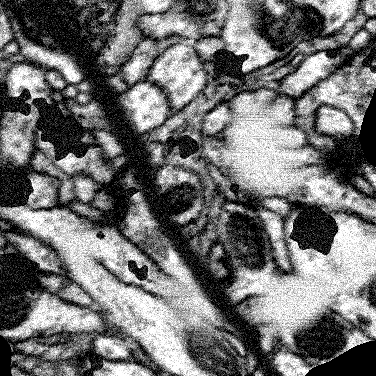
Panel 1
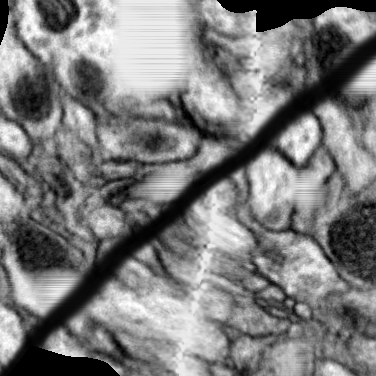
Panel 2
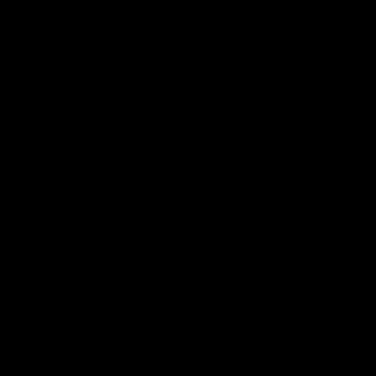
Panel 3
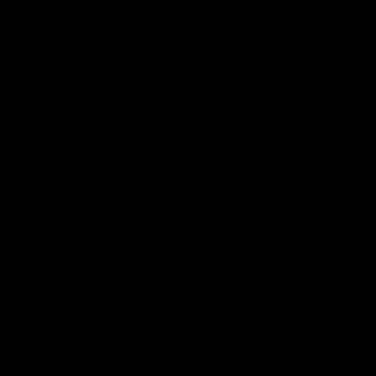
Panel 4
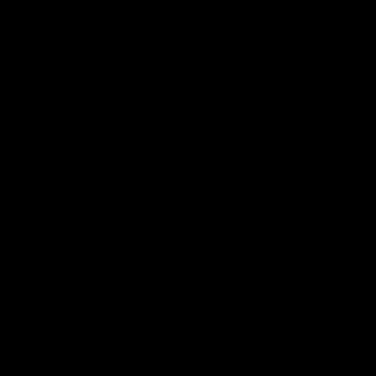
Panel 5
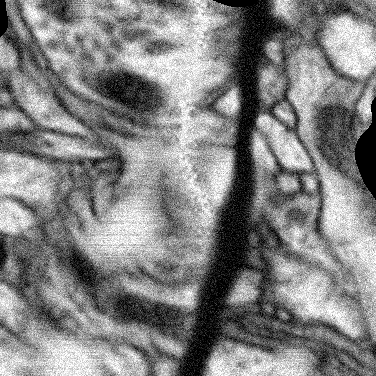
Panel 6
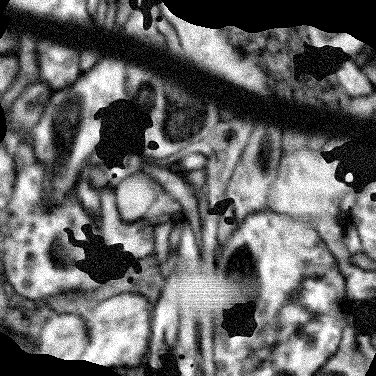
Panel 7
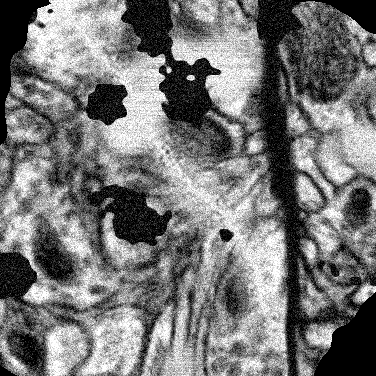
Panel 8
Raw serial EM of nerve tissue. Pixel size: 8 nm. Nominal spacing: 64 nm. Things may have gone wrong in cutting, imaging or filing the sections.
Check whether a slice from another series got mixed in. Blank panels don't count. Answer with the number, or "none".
none

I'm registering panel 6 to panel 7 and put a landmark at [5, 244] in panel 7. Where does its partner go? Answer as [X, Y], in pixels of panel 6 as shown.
[66, 325]

